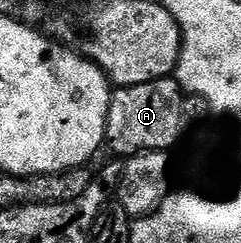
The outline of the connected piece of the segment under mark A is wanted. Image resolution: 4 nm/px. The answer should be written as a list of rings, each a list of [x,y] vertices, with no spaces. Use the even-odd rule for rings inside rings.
[[[173,76],[151,80],[147,84],[135,84],[134,86],[122,86],[114,89],[109,99],[109,111],[105,125],[105,141],[108,149],[113,149],[117,154],[125,154],[124,156],[146,154],[148,150],[172,151],[172,146],[181,138],[181,126],[186,125],[183,116],[185,97],[181,85]]]

